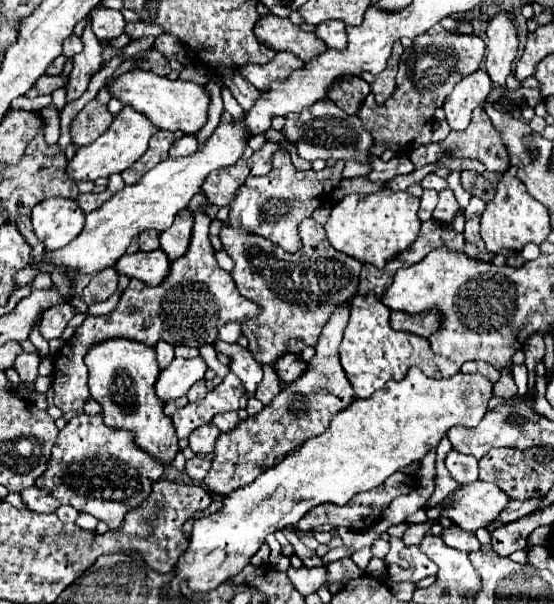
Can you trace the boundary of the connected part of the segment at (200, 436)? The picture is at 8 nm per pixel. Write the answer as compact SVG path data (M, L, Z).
M212 423L202 425L200 429L196 429L196 433L192 433L190 441L190 449L200 455L200 453L212 453L214 451L214 443L220 437L220 429Z

